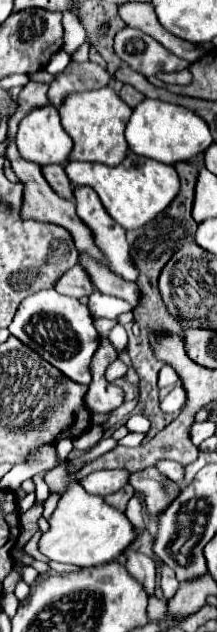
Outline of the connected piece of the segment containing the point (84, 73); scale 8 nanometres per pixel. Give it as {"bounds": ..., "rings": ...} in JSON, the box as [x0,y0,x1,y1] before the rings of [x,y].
{"bounds":[50,63,110,107],"rings":[[[70,63],[62,73],[54,77],[50,83],[50,103],[60,107],[64,95],[70,91],[88,91],[88,89],[102,89],[110,81],[110,75],[96,63]]]}

